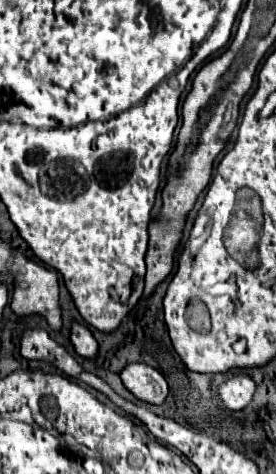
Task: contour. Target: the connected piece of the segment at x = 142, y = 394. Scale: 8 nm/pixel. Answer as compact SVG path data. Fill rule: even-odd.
M132 363L120 373L120 377L122 377L124 387L136 399L140 399L144 403L162 405L164 399L168 397L168 383L166 383L166 379L156 369L152 369L150 365Z

